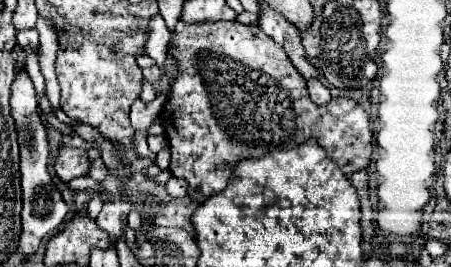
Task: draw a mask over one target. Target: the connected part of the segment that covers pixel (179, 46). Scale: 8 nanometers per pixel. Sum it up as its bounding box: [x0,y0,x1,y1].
[159,20,373,204]

